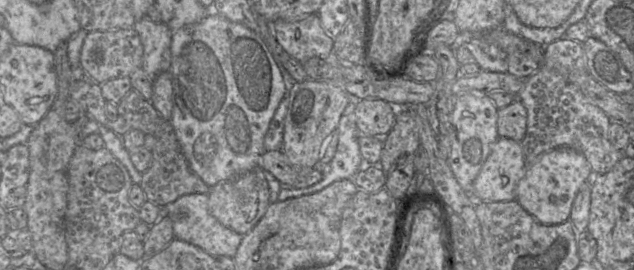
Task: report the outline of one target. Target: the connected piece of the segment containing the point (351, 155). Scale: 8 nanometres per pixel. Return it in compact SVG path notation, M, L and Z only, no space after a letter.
M351 98L343 111L338 126L338 145L332 160L328 163L318 161L314 169L322 173L322 179L305 188L283 187L278 201L300 197L321 191L335 181L353 179L356 173L365 165L360 153L359 131L355 119L355 106L359 98Z

